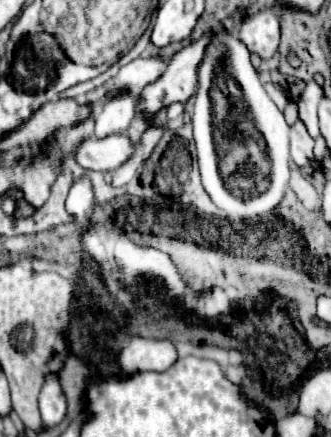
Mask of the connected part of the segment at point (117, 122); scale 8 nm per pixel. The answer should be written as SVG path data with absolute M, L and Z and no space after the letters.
M120 96L120 100L108 100L100 112L96 112L96 138L106 138L116 132L124 132L136 114L136 96Z

